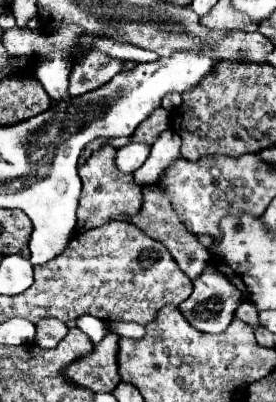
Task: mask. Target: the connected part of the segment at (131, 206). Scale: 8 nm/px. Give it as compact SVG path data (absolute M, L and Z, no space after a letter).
M102 146L78 168L82 178L82 194L78 202L78 230L90 230L110 220L122 220L124 214L134 214L142 206L142 188L132 182L132 176L122 174L116 164L116 148Z

